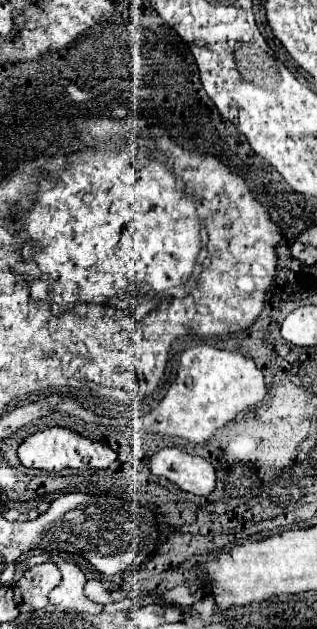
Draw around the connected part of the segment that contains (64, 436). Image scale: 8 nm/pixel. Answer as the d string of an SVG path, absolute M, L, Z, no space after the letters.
M46 428L28 436L18 448L20 464L26 468L38 468L46 472L60 472L64 468L108 468L116 460L116 452L100 442L92 442L72 430L66 428Z

